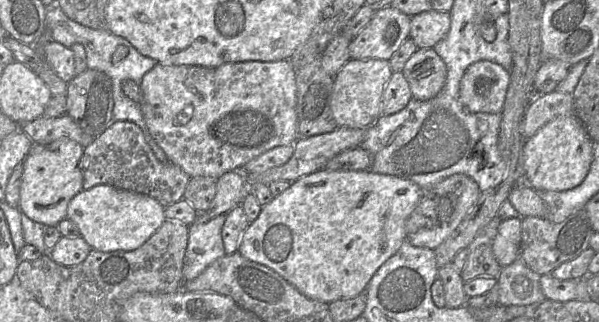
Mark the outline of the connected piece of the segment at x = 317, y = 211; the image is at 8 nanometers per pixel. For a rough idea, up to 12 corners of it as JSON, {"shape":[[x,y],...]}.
{"shape":[[319,170],[261,208],[238,253],[305,297],[366,292],[423,190]]}

